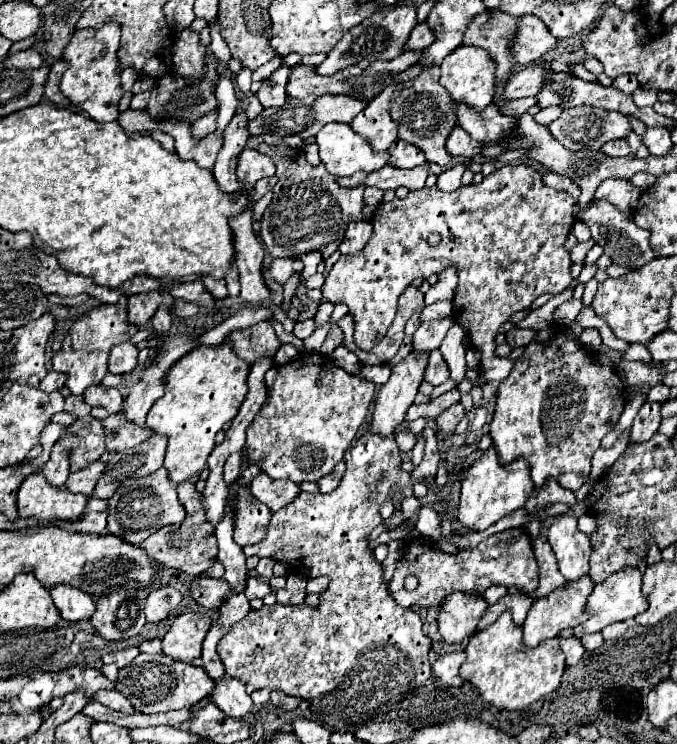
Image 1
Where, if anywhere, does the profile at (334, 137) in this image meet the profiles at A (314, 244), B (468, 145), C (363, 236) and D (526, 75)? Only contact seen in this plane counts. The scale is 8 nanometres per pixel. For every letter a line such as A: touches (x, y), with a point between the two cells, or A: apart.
A: touches (328, 171)
B: apart
C: apart
D: apart

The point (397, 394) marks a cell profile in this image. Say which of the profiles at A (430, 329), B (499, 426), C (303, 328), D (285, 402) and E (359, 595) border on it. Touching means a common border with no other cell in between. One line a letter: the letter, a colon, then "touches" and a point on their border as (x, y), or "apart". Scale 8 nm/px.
A: touches (419, 352)
B: apart
C: apart
D: touches (372, 404)
E: touches (381, 434)

